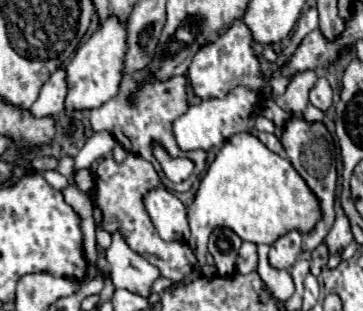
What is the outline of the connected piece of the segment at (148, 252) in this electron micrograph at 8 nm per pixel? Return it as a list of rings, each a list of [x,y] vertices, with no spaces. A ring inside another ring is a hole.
[[[128,153],[124,163],[116,163],[112,157],[104,157],[94,175],[94,203],[102,209],[102,215],[104,215],[102,227],[108,233],[112,233],[116,229],[122,231],[128,245],[138,255],[142,255],[144,259],[148,259],[152,265],[156,265],[160,269],[160,277],[166,277],[170,281],[180,281],[194,269],[196,257],[194,257],[192,249],[184,243],[162,241],[156,227],[150,221],[150,215],[144,207],[144,195],[160,185],[162,183],[160,183],[156,169],[152,167],[152,163],[148,163],[140,155]]]

